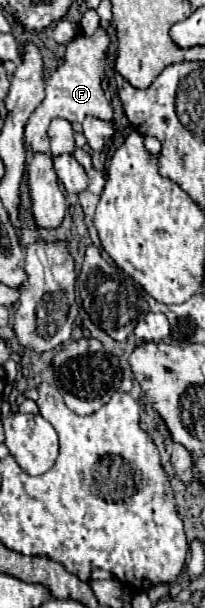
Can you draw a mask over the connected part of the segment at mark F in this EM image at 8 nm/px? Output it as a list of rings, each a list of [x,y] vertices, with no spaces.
[[[99,28],[93,36],[79,34],[75,36],[65,50],[63,64],[59,64],[55,70],[51,70],[47,82],[45,82],[45,100],[39,104],[39,108],[31,114],[27,126],[25,126],[25,142],[31,146],[35,152],[49,152],[49,124],[53,118],[65,118],[71,124],[73,122],[83,122],[85,116],[95,116],[95,118],[113,118],[113,108],[105,98],[103,92],[103,80],[105,80],[105,58],[107,58],[107,48],[111,40],[109,34]]]

